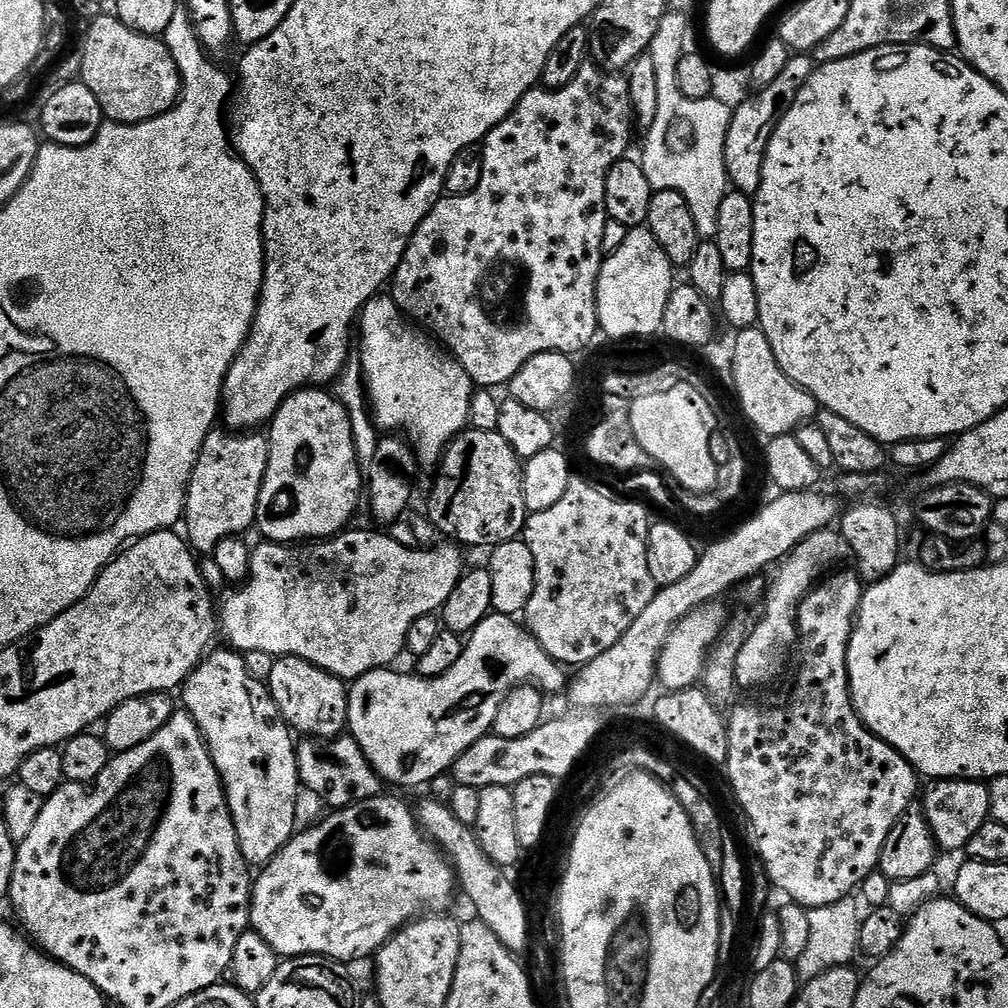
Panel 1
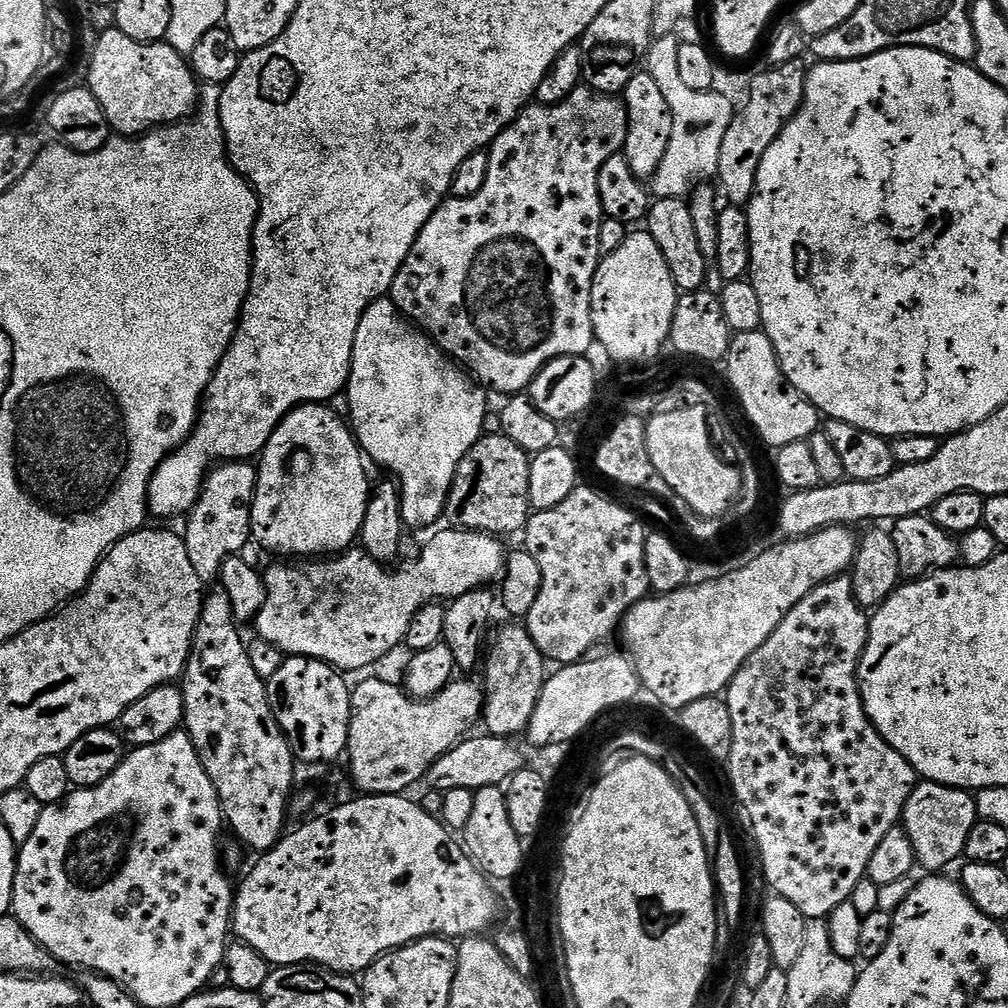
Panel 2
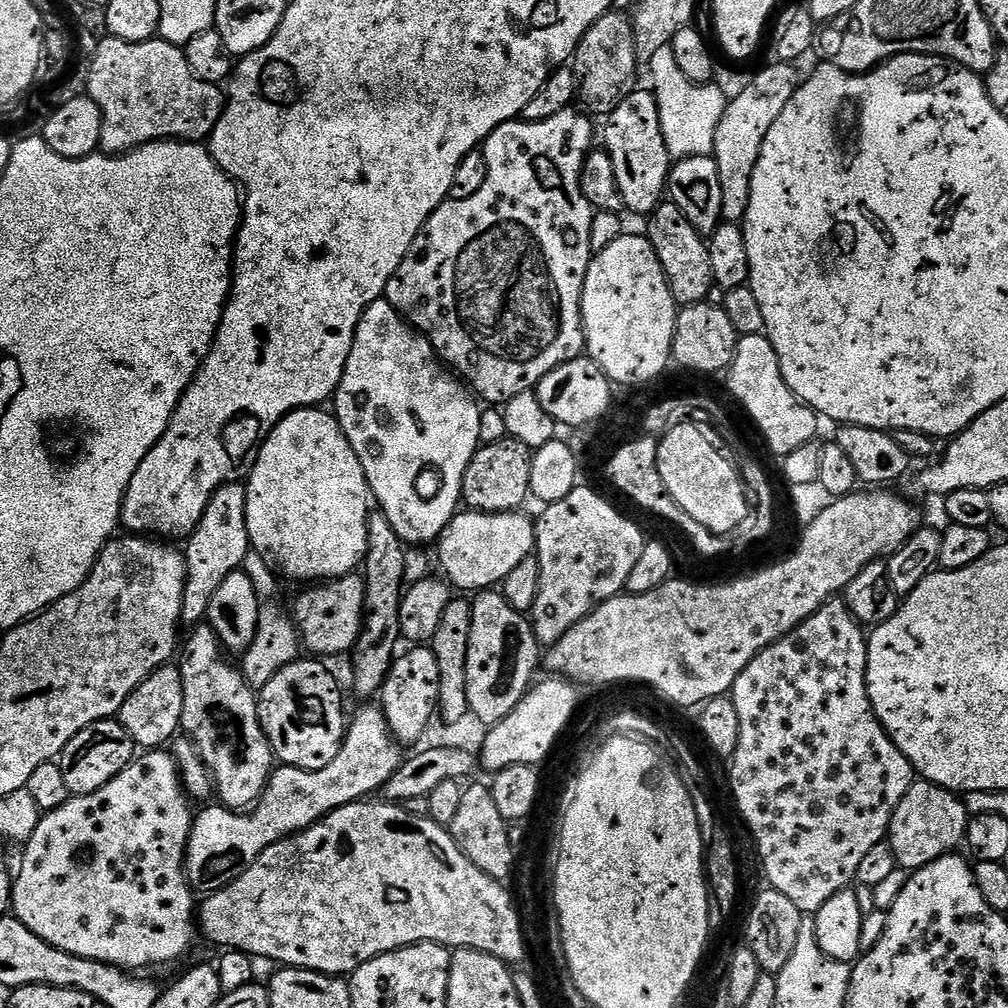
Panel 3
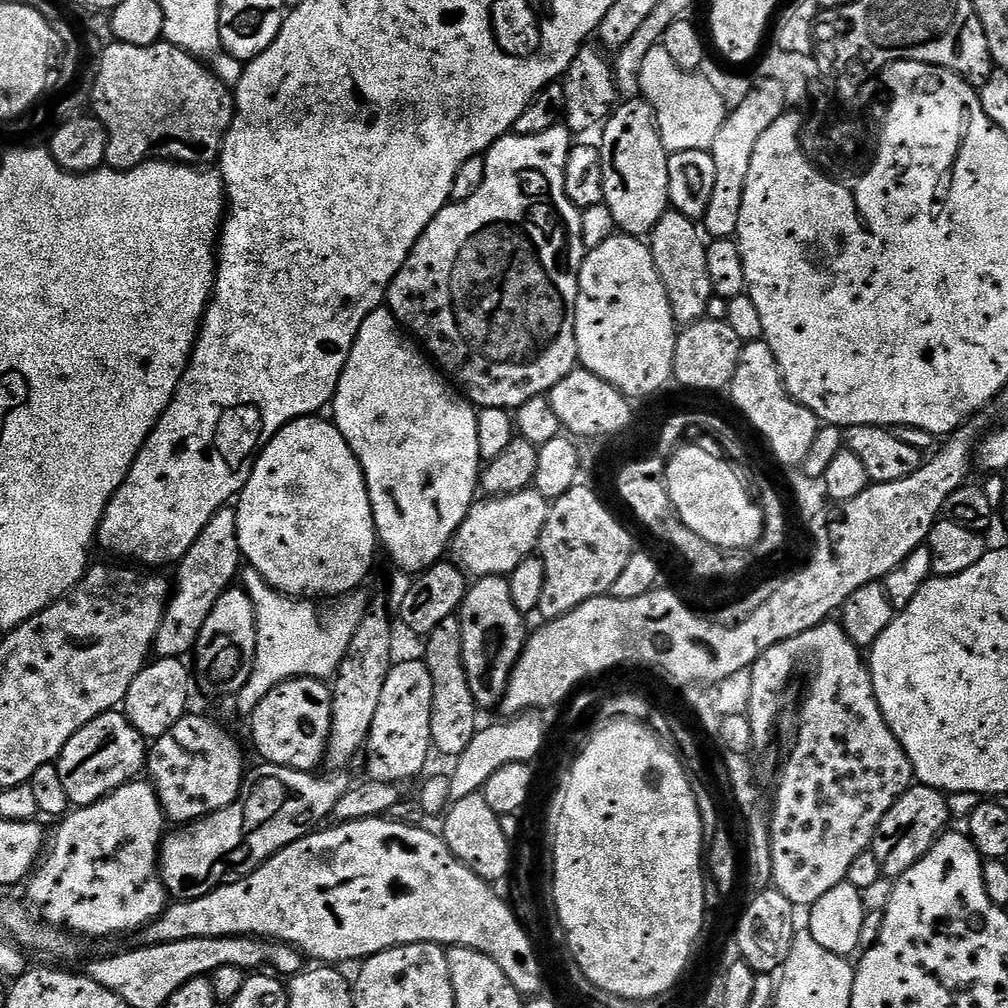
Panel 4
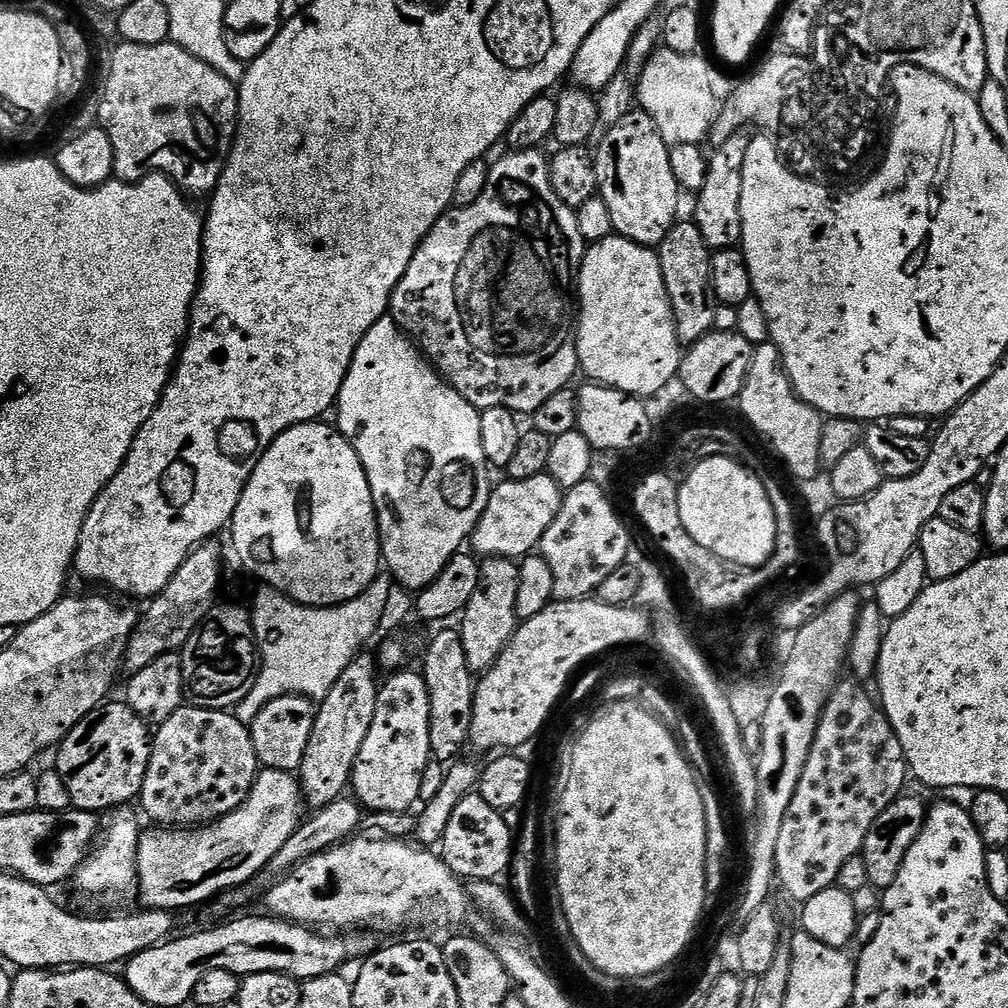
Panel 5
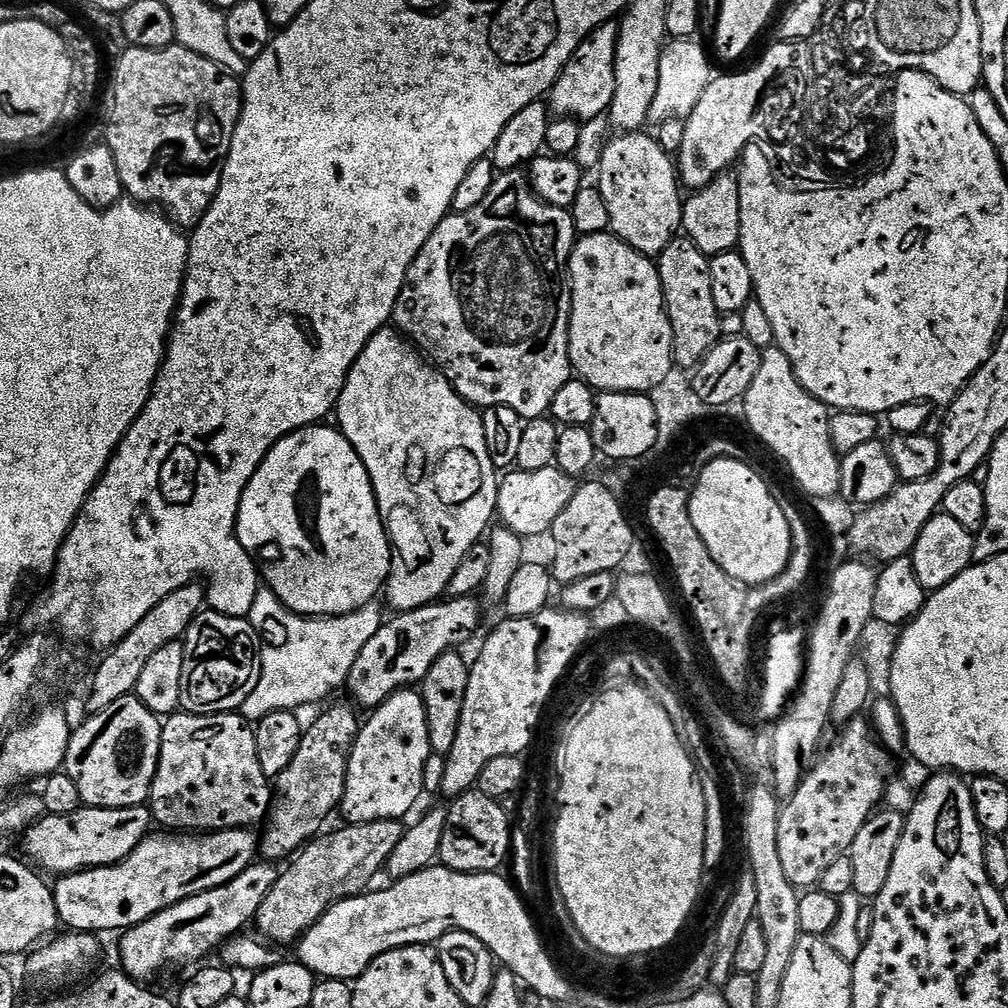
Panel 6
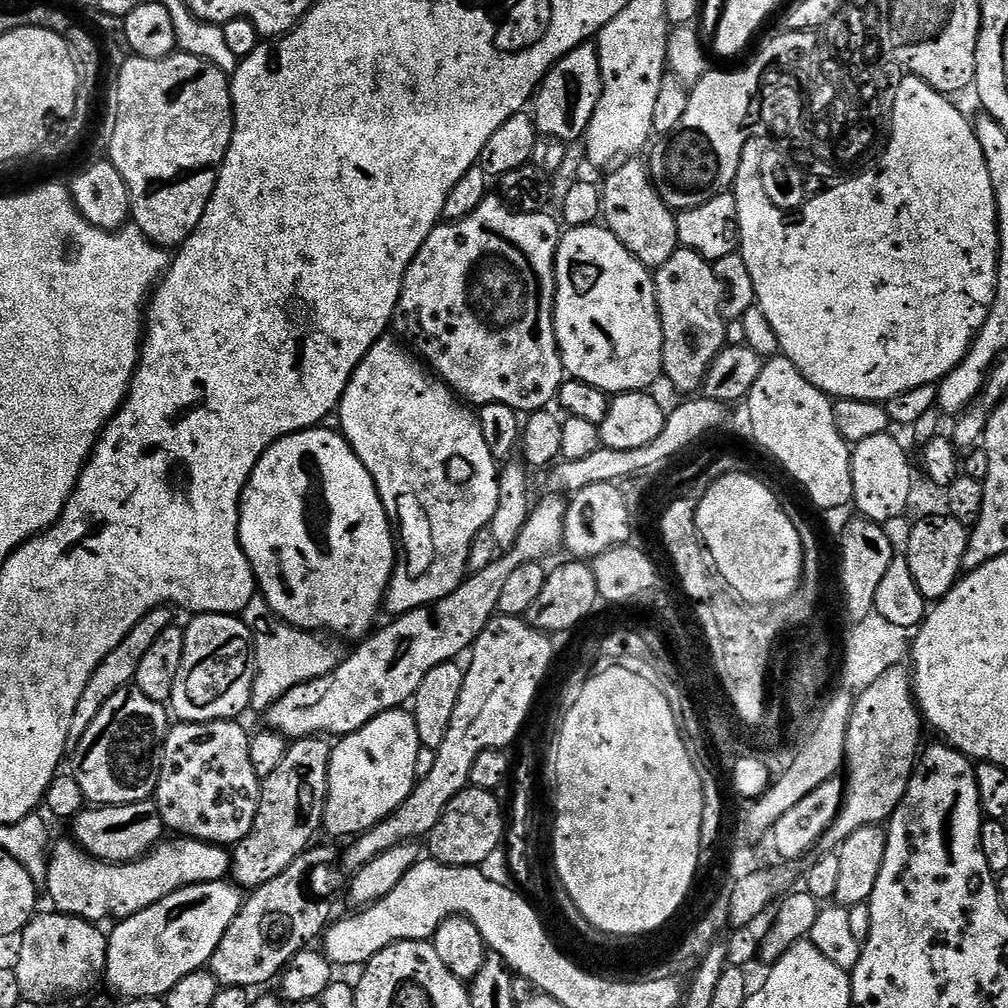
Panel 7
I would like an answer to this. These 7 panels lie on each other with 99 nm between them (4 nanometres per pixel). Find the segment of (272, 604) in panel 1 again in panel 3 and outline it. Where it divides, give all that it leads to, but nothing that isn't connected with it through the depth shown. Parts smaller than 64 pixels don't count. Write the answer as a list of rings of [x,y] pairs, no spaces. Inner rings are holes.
[[[471,510],[457,511],[456,516],[446,526],[446,530],[440,535],[438,541],[438,547],[440,547],[440,566],[438,562],[438,568],[441,568],[443,575],[446,577],[449,584],[453,589],[459,590],[460,588],[464,592],[472,592],[471,594],[479,594],[485,590],[495,589],[497,586],[503,585],[505,578],[510,574],[510,570],[514,570],[514,566],[518,566],[518,562],[522,562],[527,556],[533,555],[536,547],[536,526],[533,517],[530,515],[523,516],[523,511],[517,510],[514,512],[474,512]],[[353,574],[351,576],[339,576],[338,579],[336,580],[330,580],[327,582],[320,582],[317,583],[315,586],[308,586],[305,587],[308,588],[305,590],[304,593],[301,594],[300,597],[297,598],[296,600],[296,605],[293,606],[293,608],[290,608],[291,615],[294,617],[294,623],[296,625],[296,630],[297,632],[300,633],[302,637],[302,644],[305,649],[308,648],[310,651],[309,653],[315,654],[317,657],[320,658],[328,658],[324,656],[340,656],[343,654],[348,654],[351,653],[352,649],[355,648],[356,646],[356,639],[360,637],[360,629],[363,628],[364,626],[364,581],[361,579],[359,575]]]

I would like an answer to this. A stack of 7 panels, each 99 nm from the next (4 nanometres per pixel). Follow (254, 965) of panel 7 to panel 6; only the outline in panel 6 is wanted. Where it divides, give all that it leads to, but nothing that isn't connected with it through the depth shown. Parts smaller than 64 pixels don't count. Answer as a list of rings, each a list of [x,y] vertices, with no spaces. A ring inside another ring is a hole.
[[[375,820],[343,827],[309,841],[286,866],[289,867],[281,871],[254,921],[257,931],[269,941],[291,945],[320,920],[329,906],[346,897],[363,895],[374,876],[387,865],[390,854],[404,837],[406,826],[401,820]]]

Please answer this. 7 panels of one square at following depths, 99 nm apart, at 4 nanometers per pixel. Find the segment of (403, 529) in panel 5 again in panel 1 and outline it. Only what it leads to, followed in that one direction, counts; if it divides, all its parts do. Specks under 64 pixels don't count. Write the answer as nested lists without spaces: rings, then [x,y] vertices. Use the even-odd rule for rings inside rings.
[[[377,294],[370,302],[366,302],[364,311],[358,317],[358,328],[359,331],[360,328],[364,331],[358,363],[366,385],[370,415],[377,429],[384,431],[385,428],[385,433],[403,434],[407,437],[421,465],[439,465],[444,449],[469,427],[468,415],[474,391],[472,379],[455,358],[443,347],[433,343],[415,323],[409,321],[393,302],[391,295]]]

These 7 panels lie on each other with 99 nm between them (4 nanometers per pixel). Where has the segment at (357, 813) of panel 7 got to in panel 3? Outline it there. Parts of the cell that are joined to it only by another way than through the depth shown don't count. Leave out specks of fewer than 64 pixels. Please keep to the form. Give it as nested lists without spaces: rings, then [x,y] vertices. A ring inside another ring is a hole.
[[[412,646],[409,649],[409,652],[401,651],[393,659],[392,669],[384,680],[384,687],[378,693],[378,702],[384,710],[388,728],[404,746],[423,738],[432,716],[434,720],[437,715],[440,703],[438,660],[434,658],[431,647]]]

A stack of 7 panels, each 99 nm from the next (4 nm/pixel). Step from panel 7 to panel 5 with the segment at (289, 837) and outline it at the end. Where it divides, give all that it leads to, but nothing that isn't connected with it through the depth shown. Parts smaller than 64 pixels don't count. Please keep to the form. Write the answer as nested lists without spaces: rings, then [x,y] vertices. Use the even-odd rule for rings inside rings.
[[[368,650],[361,651],[350,662],[350,666],[342,670],[342,678],[334,682],[330,694],[319,701],[314,730],[310,734],[304,761],[298,770],[300,788],[309,809],[319,810],[330,806],[330,802],[340,799],[349,791],[358,750],[362,750],[362,742],[366,734],[370,734],[374,710],[378,706],[380,690],[376,672],[378,673],[377,657],[373,653],[371,656]]]

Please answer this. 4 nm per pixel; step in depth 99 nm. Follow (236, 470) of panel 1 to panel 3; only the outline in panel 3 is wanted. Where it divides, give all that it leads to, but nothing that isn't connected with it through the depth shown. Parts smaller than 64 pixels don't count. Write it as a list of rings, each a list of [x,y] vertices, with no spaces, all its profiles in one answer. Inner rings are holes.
[[[243,483],[224,484],[210,498],[195,532],[187,537],[188,548],[183,549],[188,564],[188,580],[184,584],[181,621],[196,626],[207,617],[210,601],[222,582],[231,572],[241,571],[246,554],[250,550],[246,526],[246,498],[248,489]]]

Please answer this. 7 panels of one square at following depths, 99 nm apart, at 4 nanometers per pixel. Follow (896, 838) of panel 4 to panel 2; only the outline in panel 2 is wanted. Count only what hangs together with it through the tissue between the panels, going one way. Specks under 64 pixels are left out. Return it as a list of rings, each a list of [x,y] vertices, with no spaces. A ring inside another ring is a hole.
[[[917,783],[904,807],[902,826],[914,846],[916,863],[929,873],[948,870],[956,859],[964,856],[966,838],[974,830],[977,821],[976,797],[971,791],[951,788],[945,784]]]

